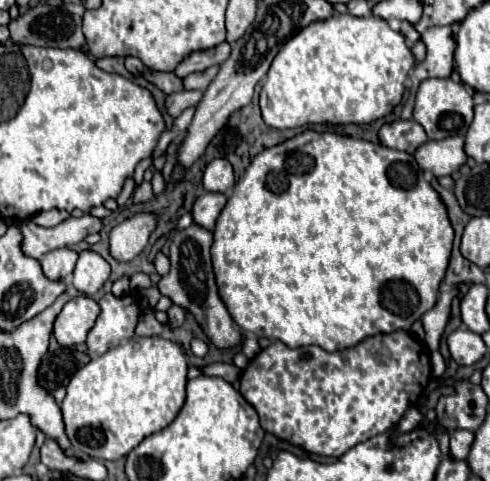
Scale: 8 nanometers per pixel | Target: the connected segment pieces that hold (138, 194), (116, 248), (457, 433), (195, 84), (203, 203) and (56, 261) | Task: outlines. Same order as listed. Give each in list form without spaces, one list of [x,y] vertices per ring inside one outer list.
[[[142,182],[136,190],[134,190],[134,204],[144,204],[144,202],[148,202],[150,198],[152,198],[152,186],[150,186],[150,182]]]
[[[140,212],[122,224],[118,224],[110,234],[110,252],[116,260],[126,262],[136,258],[148,244],[152,230],[156,228],[156,216]]]
[[[454,430],[450,436],[450,454],[456,460],[464,460],[474,442],[474,432],[470,430]]]
[[[212,66],[212,68],[204,70],[204,72],[190,74],[190,76],[184,78],[184,86],[186,86],[186,90],[194,90],[194,88],[196,90],[206,90],[216,74],[218,74],[218,66]]]
[[[206,192],[204,196],[200,196],[194,206],[192,206],[192,218],[194,218],[194,224],[206,228],[206,230],[214,230],[216,226],[216,218],[218,214],[222,212],[226,204],[226,196],[224,194],[212,194],[212,192]]]
[[[58,248],[48,252],[40,260],[40,266],[48,280],[70,280],[76,260],[78,260],[78,252],[70,248]]]

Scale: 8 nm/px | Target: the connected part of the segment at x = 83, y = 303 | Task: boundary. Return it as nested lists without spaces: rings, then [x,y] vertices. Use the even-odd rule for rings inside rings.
[[[76,296],[70,300],[54,322],[54,336],[62,346],[74,346],[86,342],[86,334],[98,318],[98,302],[88,296]]]

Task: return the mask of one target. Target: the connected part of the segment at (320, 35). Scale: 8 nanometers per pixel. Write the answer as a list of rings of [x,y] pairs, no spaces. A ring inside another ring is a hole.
[[[336,14],[328,20],[306,26],[300,34],[284,44],[276,54],[266,82],[260,90],[260,110],[266,126],[276,130],[298,128],[306,124],[370,124],[390,114],[404,96],[404,82],[414,68],[414,56],[406,46],[406,38],[392,30],[386,20],[368,16],[356,18],[350,14]]]

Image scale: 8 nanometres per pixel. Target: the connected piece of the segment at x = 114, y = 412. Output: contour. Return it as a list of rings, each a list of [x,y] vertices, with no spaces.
[[[134,336],[130,338],[130,342],[124,342],[118,348],[112,348],[106,354],[90,360],[71,376],[66,386],[66,398],[60,404],[66,424],[66,436],[72,448],[98,460],[118,460],[126,456],[146,436],[160,432],[178,416],[186,400],[186,372],[188,362],[180,344],[162,336]]]

